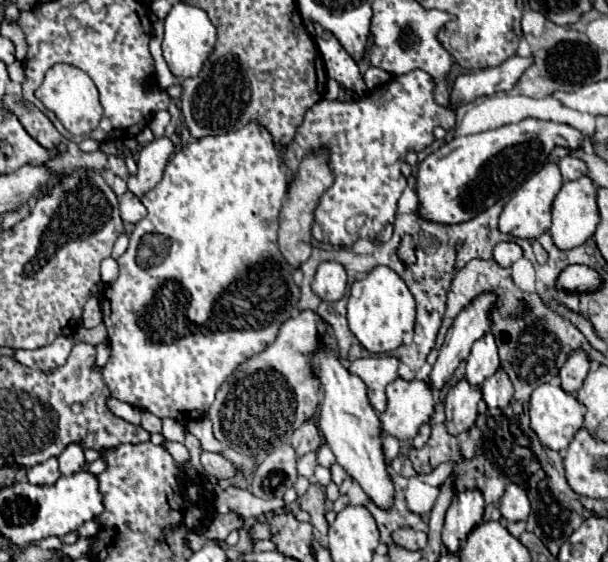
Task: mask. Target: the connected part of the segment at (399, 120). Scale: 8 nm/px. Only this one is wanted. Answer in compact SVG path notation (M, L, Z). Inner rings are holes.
M410 71L406 75L394 77L384 87L368 93L362 99L356 101L326 101L322 99L316 103L304 117L302 125L296 131L294 141L286 147L284 151L284 161L288 169L292 171L292 179L298 175L300 161L318 151L324 149L328 151L328 167L334 175L334 183L324 195L318 199L318 207L314 211L314 223L312 223L312 237L320 243L330 243L334 247L352 247L360 237L362 239L372 239L372 241L388 241L394 231L394 221L396 221L396 207L402 191L406 189L406 177L400 173L402 163L406 161L408 151L422 151L434 141L434 127L442 125L446 131L452 129L456 123L456 113L450 105L442 107L434 101L434 83L432 77L426 71ZM364 213L364 227L352 229L354 221Z

